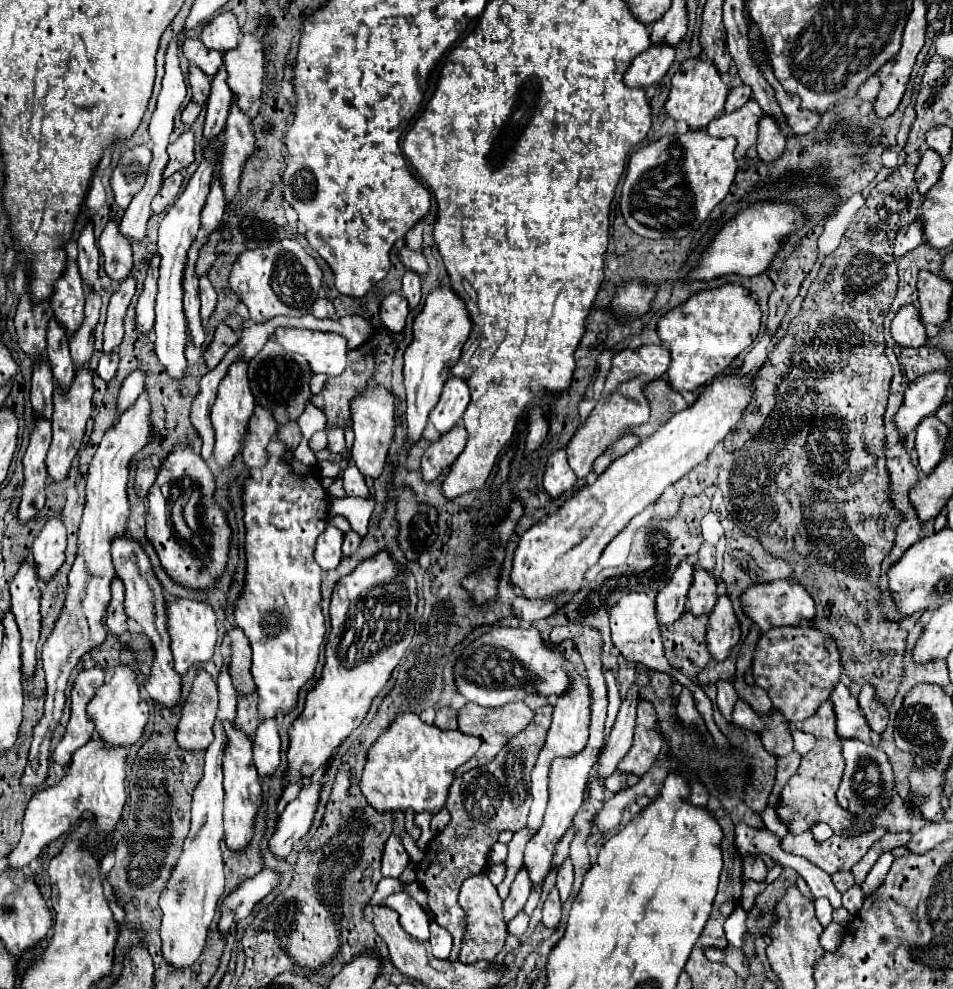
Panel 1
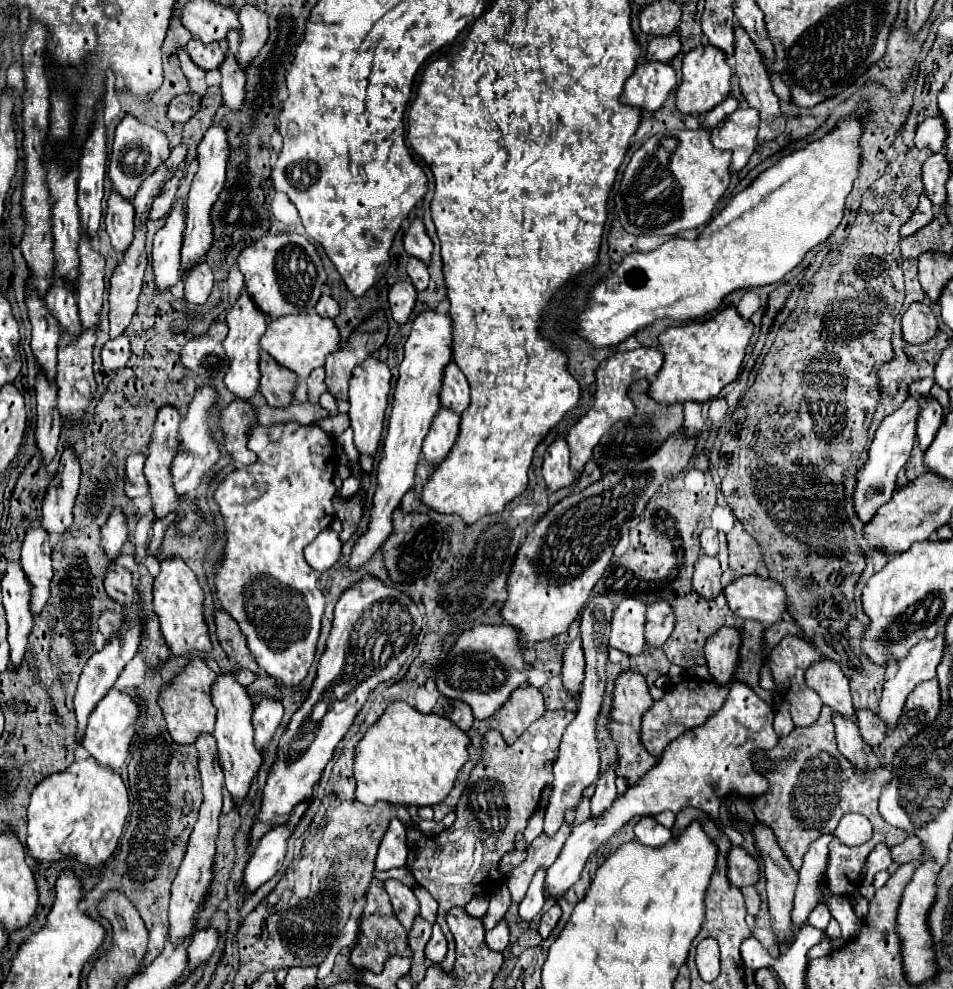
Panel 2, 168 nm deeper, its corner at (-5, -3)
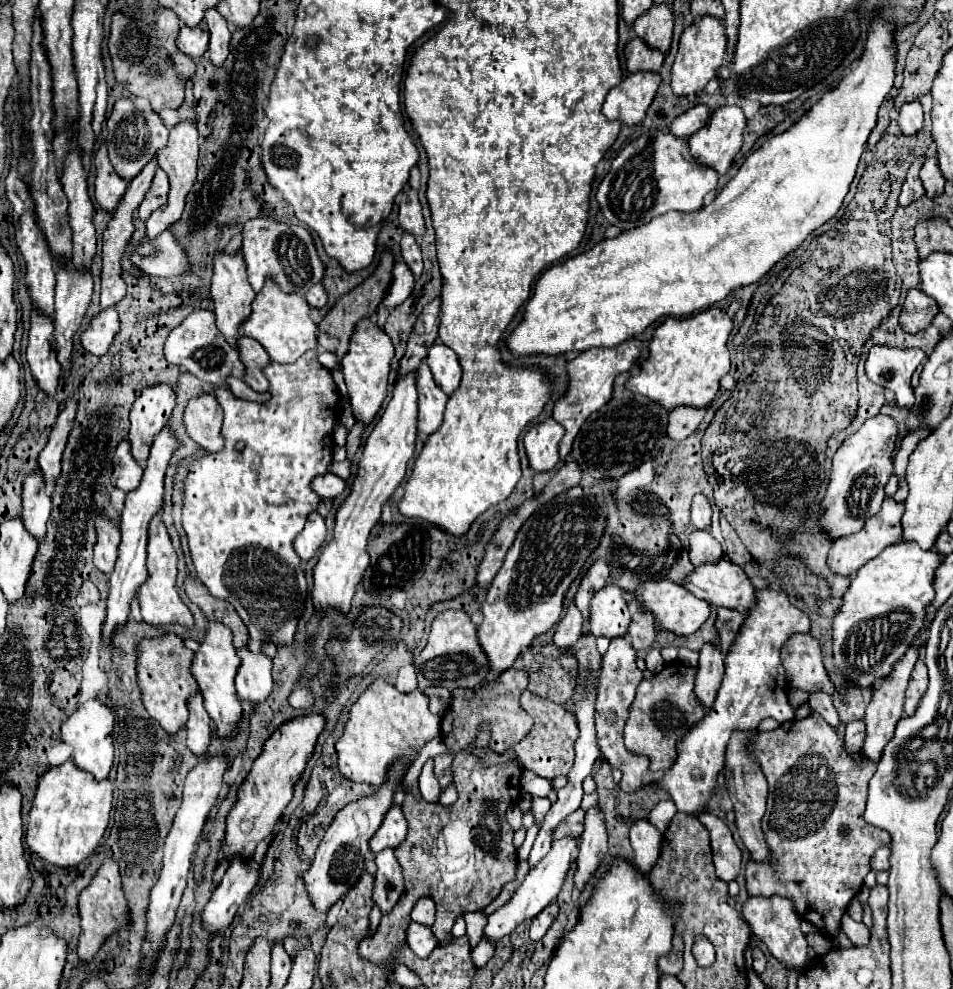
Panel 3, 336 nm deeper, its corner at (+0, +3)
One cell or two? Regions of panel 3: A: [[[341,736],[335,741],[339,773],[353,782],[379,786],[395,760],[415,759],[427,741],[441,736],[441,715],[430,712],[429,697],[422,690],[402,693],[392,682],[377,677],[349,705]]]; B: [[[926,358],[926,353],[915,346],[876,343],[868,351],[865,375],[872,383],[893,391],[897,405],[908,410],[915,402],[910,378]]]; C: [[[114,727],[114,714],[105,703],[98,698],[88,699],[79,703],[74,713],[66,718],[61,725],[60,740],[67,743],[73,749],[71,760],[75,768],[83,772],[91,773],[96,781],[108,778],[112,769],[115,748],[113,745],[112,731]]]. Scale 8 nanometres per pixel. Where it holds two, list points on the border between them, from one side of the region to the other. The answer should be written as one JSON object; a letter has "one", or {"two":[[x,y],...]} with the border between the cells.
{"A":"one","B":"one","C":"one"}

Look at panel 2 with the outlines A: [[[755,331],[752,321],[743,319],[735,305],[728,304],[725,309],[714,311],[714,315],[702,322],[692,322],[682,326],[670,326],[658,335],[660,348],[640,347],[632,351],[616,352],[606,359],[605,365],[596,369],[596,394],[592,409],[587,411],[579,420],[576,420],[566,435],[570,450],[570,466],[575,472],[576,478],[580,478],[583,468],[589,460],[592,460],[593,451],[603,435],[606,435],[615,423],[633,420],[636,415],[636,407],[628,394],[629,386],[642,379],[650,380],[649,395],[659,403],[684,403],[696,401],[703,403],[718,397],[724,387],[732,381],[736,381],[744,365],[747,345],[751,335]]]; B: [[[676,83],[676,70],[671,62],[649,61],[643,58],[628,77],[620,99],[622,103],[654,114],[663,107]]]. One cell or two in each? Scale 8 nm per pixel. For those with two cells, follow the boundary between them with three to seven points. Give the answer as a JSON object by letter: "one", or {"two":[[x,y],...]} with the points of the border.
{"A":{"two":[[660,348],[663,356],[662,365],[651,381]]},"B":"one"}

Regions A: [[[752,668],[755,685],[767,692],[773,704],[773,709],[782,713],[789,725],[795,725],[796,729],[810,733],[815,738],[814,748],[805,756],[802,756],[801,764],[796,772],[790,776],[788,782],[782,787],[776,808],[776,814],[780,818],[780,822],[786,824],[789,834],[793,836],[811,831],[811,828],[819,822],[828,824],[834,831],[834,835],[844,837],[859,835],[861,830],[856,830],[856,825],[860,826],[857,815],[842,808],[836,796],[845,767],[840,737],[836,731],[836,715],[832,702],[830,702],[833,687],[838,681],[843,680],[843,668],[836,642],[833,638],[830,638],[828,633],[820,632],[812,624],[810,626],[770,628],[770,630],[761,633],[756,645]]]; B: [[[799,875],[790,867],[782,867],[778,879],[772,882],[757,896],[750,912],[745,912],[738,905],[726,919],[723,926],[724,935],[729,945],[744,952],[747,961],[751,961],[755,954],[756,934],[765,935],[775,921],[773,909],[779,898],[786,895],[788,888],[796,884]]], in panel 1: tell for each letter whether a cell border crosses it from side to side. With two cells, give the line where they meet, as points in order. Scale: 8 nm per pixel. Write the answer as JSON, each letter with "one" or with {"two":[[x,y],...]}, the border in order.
{"A":{"two":[[829,699],[826,699],[813,715],[799,721],[795,725]]},"B":{"two":[[747,913],[745,920],[746,935],[742,941],[741,948]]}}

